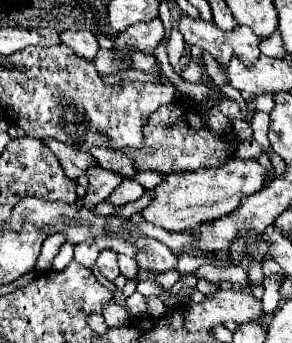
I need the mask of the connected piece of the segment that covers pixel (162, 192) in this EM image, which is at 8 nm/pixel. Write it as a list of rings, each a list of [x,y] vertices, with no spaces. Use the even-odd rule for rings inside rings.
[[[233,156],[225,166],[219,168],[201,168],[197,172],[171,172],[161,184],[153,188],[153,198],[145,210],[143,218],[155,226],[161,226],[169,232],[195,230],[199,224],[231,214],[243,196],[249,196],[263,188],[267,170],[257,160],[239,160]]]

